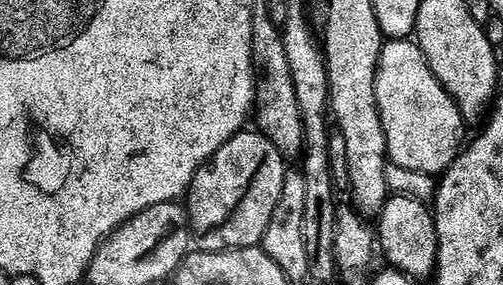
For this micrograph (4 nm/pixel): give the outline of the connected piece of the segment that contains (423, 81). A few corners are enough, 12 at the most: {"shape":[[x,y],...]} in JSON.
{"shape":[[413,39],[383,43],[389,163],[437,177],[464,121]]}

